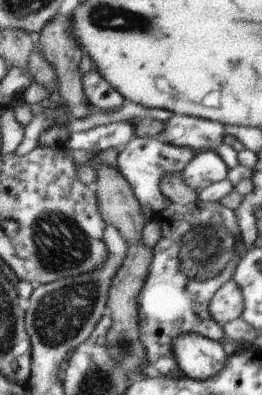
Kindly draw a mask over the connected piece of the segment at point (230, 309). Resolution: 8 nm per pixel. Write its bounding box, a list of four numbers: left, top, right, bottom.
[210,278,244,326]

